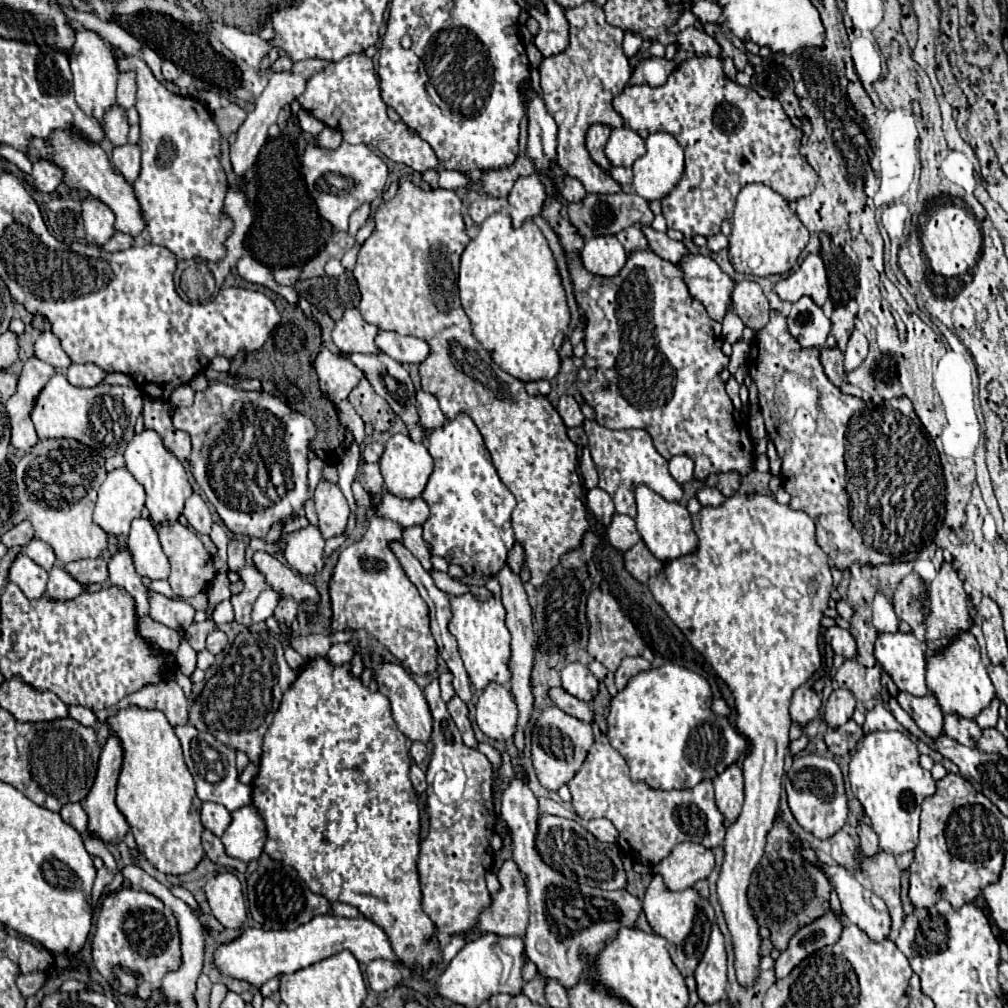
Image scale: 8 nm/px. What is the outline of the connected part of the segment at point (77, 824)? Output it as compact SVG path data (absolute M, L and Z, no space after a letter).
M66 803L66 805L62 807L60 815L62 815L62 819L64 819L66 823L72 823L78 833L86 833L88 815L86 815L86 811L82 809L80 803Z

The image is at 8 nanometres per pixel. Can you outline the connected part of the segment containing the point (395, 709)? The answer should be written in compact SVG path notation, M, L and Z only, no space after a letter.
M380 659L376 661L374 667L374 677L378 681L380 691L390 699L392 705L392 717L398 725L398 729L410 739L410 741L420 741L420 743L428 743L432 737L432 715L430 715L430 707L424 699L422 689L416 685L416 681L412 679L412 675L402 667L402 665L392 665L392 663L382 663Z

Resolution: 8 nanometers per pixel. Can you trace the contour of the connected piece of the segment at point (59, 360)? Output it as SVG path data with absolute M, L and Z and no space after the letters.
M50 331L40 335L40 339L34 345L34 353L36 353L36 357L40 361L50 363L56 371L66 371L72 365L70 357L62 351L58 337L54 333L50 333Z

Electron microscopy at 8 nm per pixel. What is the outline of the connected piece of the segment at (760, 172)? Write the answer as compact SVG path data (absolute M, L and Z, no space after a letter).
M688 59L682 63L678 71L674 71L668 77L664 85L628 85L614 97L612 105L616 113L622 117L624 125L636 131L642 139L646 139L650 133L666 131L674 135L676 141L684 147L686 169L678 185L662 199L662 213L668 221L668 227L680 231L686 239L692 239L694 235L712 237L720 233L722 221L732 217L732 207L738 191L748 183L764 183L778 195L782 195L786 201L796 201L804 195L810 195L816 187L818 175L810 167L810 163L800 155L802 131L790 123L788 115L782 111L776 99L764 99L752 87L742 87L730 81L724 73L720 59Z

